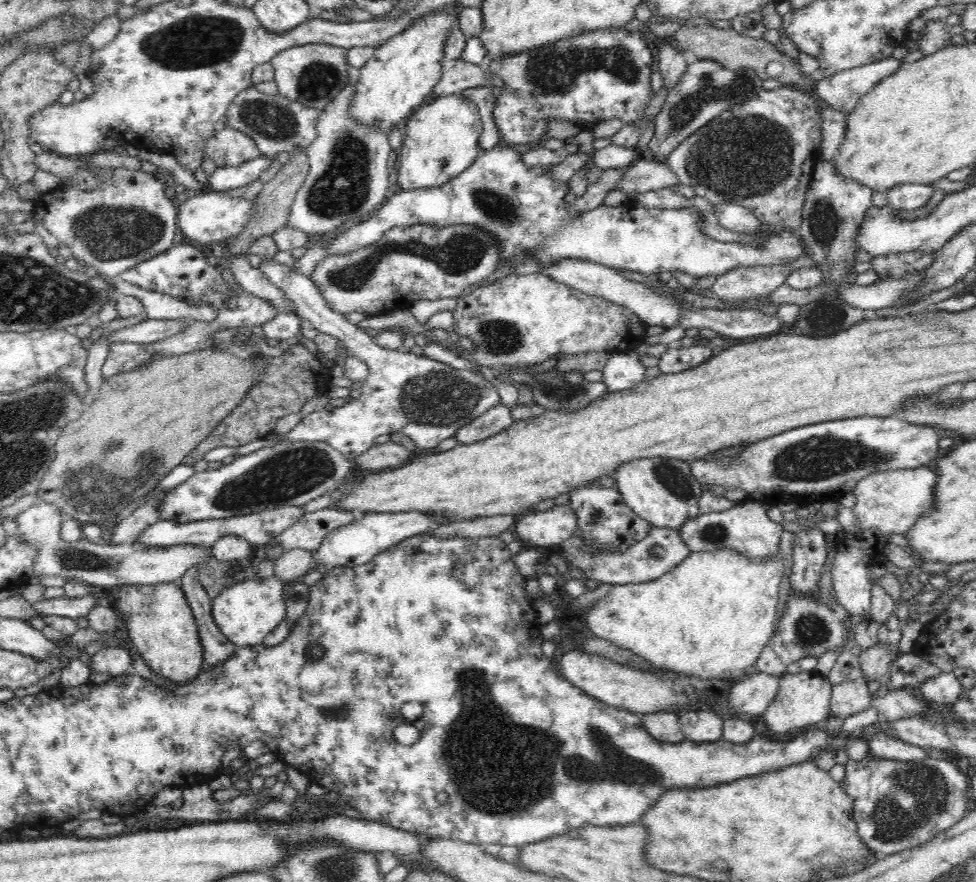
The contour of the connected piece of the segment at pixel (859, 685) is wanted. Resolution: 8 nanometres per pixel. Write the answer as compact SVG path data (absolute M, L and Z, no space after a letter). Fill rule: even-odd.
M864 679L847 680L833 685L831 714L843 719L872 707L872 699L878 689Z

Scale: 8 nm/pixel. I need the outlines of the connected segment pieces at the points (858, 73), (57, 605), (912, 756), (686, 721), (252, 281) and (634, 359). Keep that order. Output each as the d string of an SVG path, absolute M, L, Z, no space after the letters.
M890 56L870 65L842 70L829 77L819 77L813 92L822 105L848 115L856 108L857 100L864 93L904 63Z
M86 595L80 598L66 596L58 598L45 598L32 603L34 610L46 615L66 616L76 620L80 616L86 616L91 608L94 608L96 599Z
M878 732L870 736L869 752L880 760L897 760L898 762L920 762L928 758L928 752L925 749L902 742L889 734Z
M707 708L682 710L678 715L686 739L694 742L722 739L724 716Z
M230 255L227 260L228 272L233 274L234 280L245 292L270 301L280 312L293 312L295 306L284 296L283 290L272 284L262 269L252 267L246 255Z
M635 351L614 352L606 360L601 381L610 392L629 390L644 380L645 369Z

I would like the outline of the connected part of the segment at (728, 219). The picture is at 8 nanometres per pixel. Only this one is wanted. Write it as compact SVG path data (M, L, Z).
M720 203L715 205L715 215L719 223L728 230L747 234L758 234L761 222L747 208L736 203Z

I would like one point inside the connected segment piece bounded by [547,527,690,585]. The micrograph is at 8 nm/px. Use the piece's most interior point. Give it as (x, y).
(663, 549)

